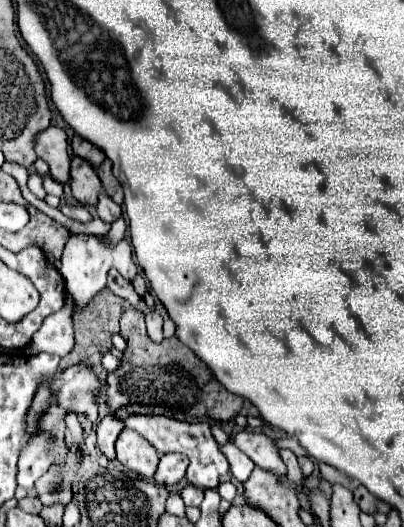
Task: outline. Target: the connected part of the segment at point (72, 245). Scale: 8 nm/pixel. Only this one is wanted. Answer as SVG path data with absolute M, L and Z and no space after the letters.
M72 235L66 243L66 249L62 253L62 265L60 273L64 277L66 289L72 293L76 307L84 307L90 303L90 299L106 287L106 275L110 269L118 269L121 275L132 281L138 273L138 267L132 256L132 245L128 239L122 239L116 245L108 245L98 235Z

